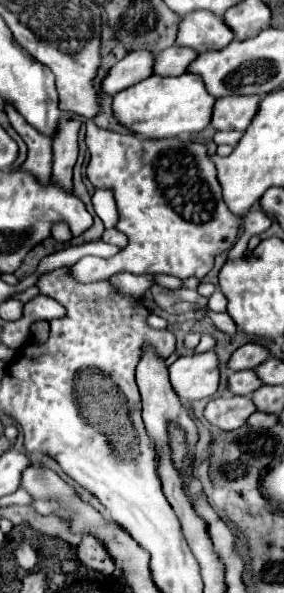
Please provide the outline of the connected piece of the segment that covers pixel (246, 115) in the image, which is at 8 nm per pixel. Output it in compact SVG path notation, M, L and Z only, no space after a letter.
M229 95L217 99L211 125L217 131L245 131L259 109L259 95Z

